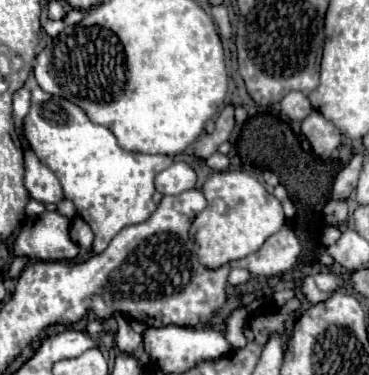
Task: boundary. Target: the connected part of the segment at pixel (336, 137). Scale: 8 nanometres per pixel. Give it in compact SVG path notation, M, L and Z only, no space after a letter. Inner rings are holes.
M316 110L302 122L302 134L308 138L312 150L320 158L328 158L342 144L340 130Z

